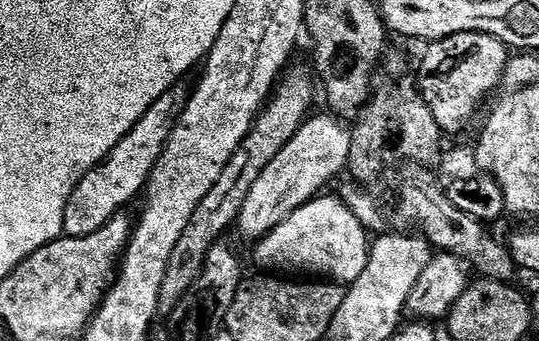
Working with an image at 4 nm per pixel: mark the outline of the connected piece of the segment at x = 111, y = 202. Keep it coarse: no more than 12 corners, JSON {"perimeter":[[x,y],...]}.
{"perimeter":[[173,86],[84,180],[65,237],[87,238],[125,211],[166,150],[186,104]]}

